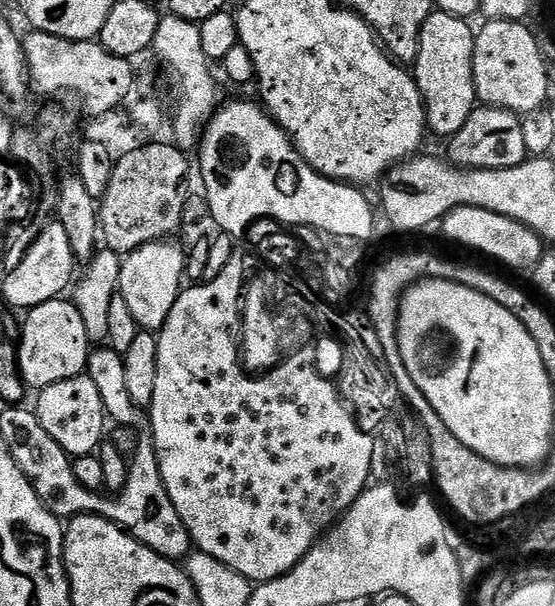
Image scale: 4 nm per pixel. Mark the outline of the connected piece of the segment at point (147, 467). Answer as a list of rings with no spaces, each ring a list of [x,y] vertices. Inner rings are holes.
[[[108,345],[99,346],[91,350],[85,372],[95,382],[101,400],[104,401],[107,416],[117,426],[138,429],[137,453],[129,460],[130,472],[124,489],[113,497],[106,497],[110,499],[101,499],[103,496],[98,493],[87,494],[86,503],[90,506],[87,508],[129,531],[133,539],[148,545],[148,549],[160,553],[160,557],[175,561],[185,560],[192,551],[190,534],[184,521],[180,521],[180,513],[176,513],[176,505],[172,505],[172,497],[168,497],[168,489],[164,485],[164,477],[160,473],[156,457],[150,416],[143,408],[136,406],[129,396],[128,385],[125,384],[123,356]]]

